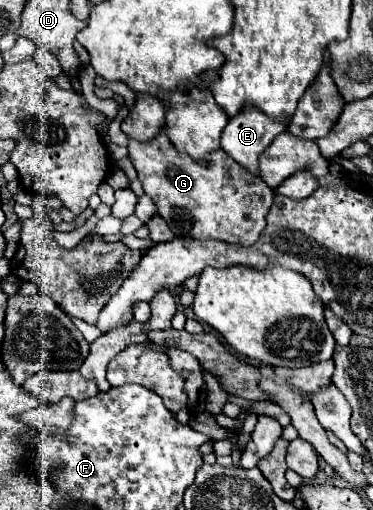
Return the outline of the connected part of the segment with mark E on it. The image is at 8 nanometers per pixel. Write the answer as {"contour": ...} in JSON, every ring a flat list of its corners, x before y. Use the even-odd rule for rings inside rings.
{"contour":[[244,106,222,130,220,146,248,172,258,174,258,156,272,140,286,130,286,124,260,112,256,106]]}

